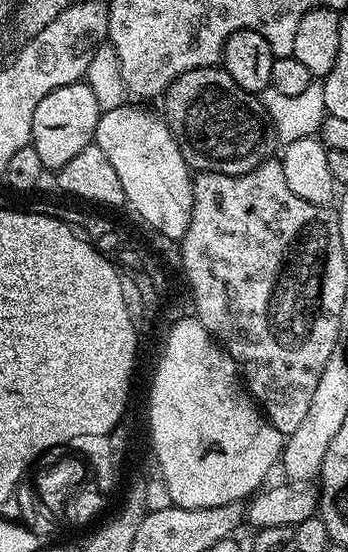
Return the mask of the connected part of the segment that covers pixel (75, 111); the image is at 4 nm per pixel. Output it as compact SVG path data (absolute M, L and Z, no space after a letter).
M85 80L63 84L61 88L47 92L47 96L43 96L43 100L39 100L39 104L35 107L35 120L31 120L31 145L35 148L35 152L39 152L39 160L43 160L46 171L61 170L63 164L67 164L67 160L79 156L79 152L83 152L83 148L94 145L96 125L99 124L101 113L102 110L95 98L95 93Z

